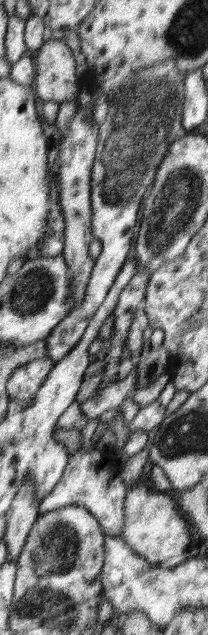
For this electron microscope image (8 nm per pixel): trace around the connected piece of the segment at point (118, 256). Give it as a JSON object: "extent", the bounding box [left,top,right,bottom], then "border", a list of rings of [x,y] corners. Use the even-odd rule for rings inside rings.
{"extent":[45,59,188,364],"border":[[[174,59],[145,66],[132,71],[108,99],[108,113],[100,126],[97,156],[92,166],[91,188],[92,233],[94,239],[100,240],[102,252],[94,263],[83,303],[74,307],[45,338],[45,358],[54,364],[64,359],[79,344],[92,315],[109,294],[110,287],[132,248],[144,192],[154,182],[157,168],[164,160],[170,144],[188,134],[181,125],[185,75],[177,69]],[[164,126],[172,126],[172,134],[168,134],[170,128],[164,130]]]}

